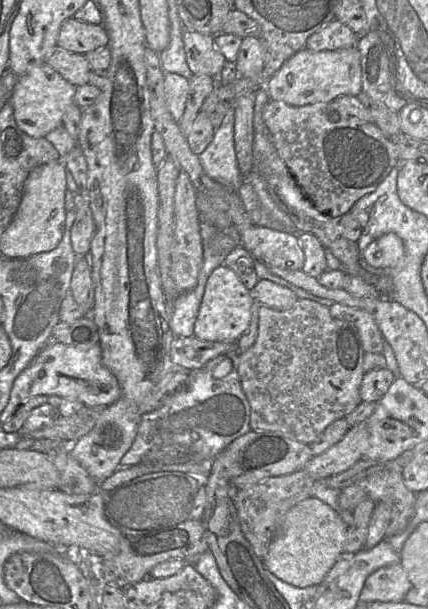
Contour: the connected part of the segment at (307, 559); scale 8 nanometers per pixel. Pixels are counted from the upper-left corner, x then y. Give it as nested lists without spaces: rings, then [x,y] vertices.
[[[309,497],[299,502],[281,518],[275,529],[263,559],[266,570],[295,587],[319,584],[343,555],[348,527],[339,514],[321,500]]]

